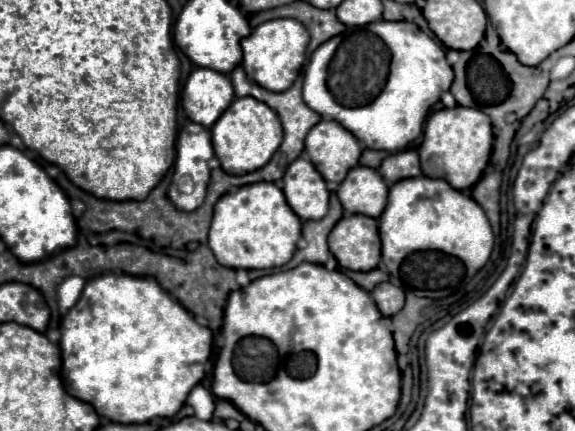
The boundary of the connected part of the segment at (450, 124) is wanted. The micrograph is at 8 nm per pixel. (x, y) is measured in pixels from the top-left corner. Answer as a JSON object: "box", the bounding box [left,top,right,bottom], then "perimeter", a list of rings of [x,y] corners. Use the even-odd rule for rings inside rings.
{"box":[420,108,492,190],"perimeter":[[[442,108],[428,116],[426,128],[424,128],[424,142],[420,146],[420,166],[424,176],[428,178],[442,178],[452,188],[458,190],[470,190],[482,176],[482,170],[486,168],[492,152],[492,124],[490,118],[478,110],[478,108]],[[430,160],[440,160],[440,166],[436,166],[438,172],[432,172]]]}

